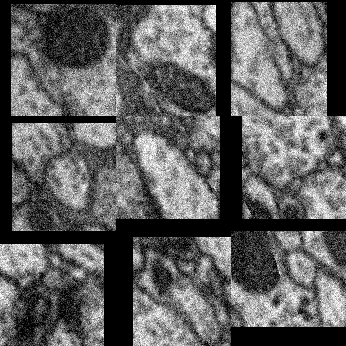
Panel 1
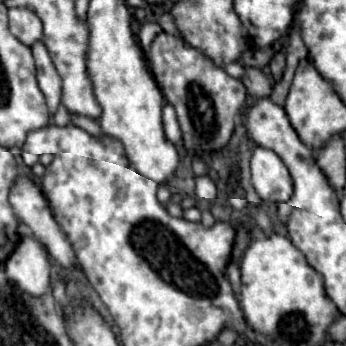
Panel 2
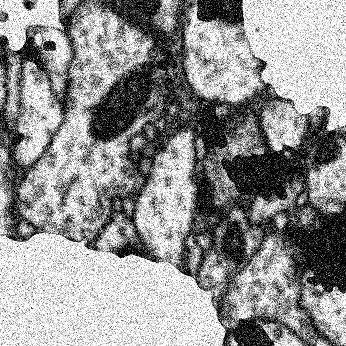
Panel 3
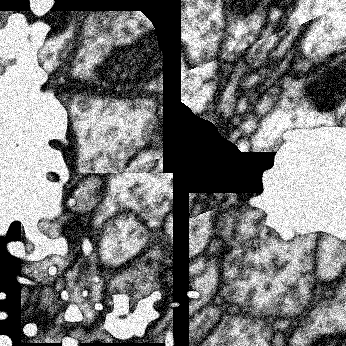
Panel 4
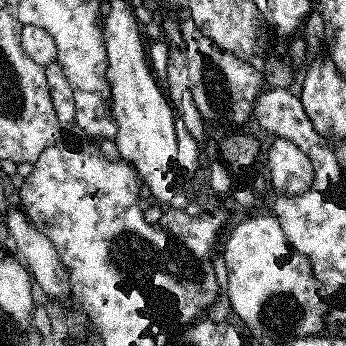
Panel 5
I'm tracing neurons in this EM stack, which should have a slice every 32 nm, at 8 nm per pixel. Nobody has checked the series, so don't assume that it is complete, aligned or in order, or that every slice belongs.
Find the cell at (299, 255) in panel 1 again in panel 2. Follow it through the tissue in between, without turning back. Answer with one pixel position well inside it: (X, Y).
(24, 24)

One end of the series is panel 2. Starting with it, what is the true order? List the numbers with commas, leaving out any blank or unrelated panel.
2, 5, 4, 3, 1

